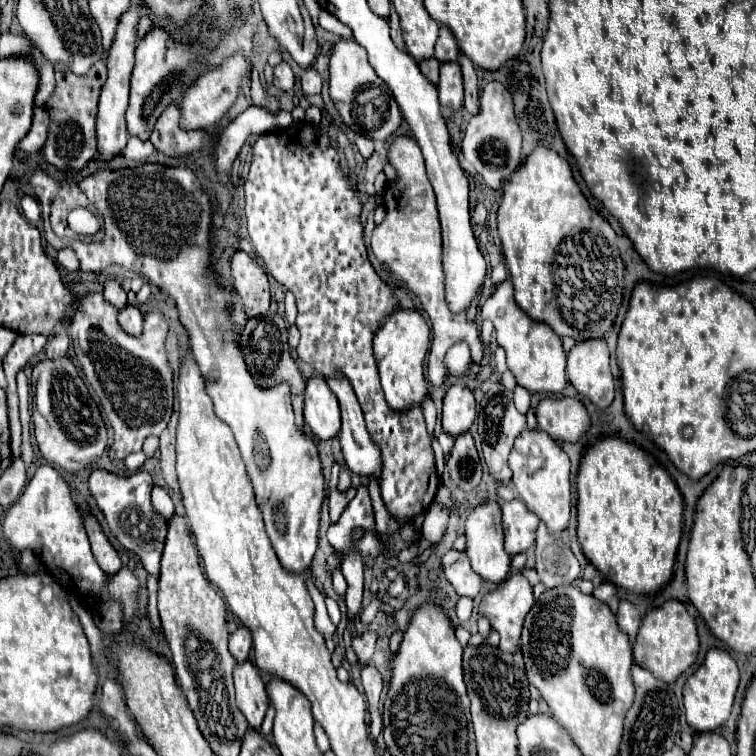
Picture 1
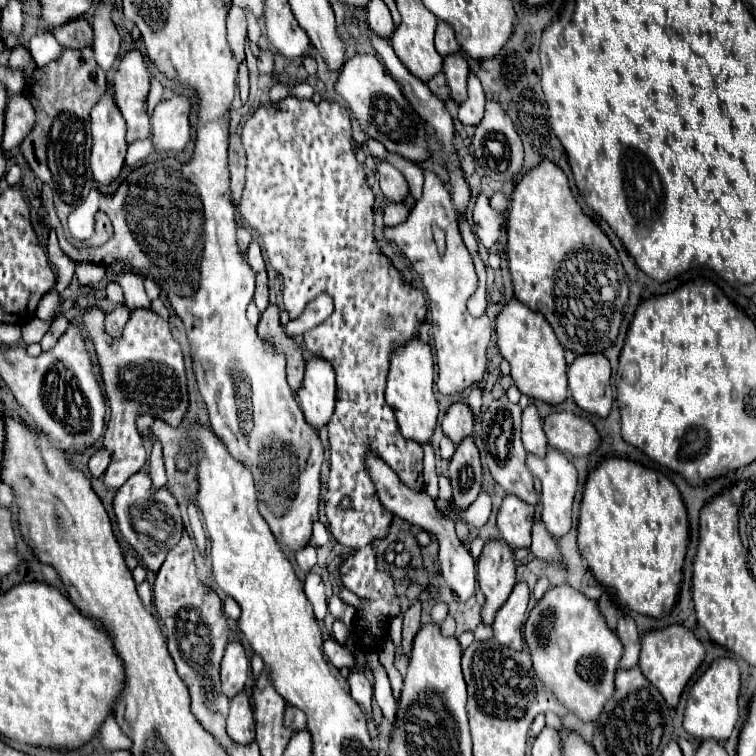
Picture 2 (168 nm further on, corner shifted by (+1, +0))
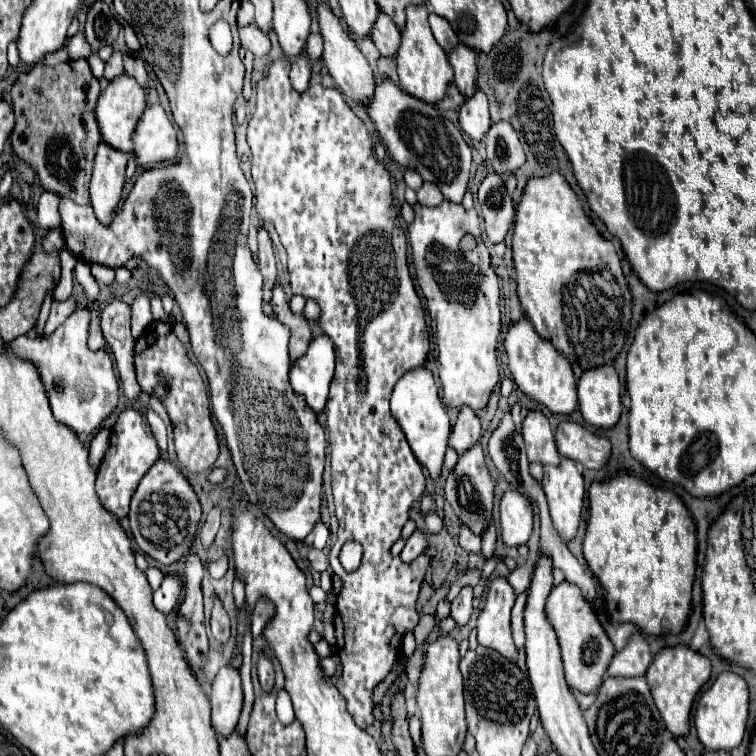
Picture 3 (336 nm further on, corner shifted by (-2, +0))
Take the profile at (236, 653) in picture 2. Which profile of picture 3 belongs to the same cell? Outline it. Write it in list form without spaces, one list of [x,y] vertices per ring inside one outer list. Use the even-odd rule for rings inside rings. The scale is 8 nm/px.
[[[232,664],[220,668],[220,672],[216,674],[210,690],[210,704],[212,704],[212,724],[218,736],[228,736],[238,724],[244,704],[240,670],[234,668]]]

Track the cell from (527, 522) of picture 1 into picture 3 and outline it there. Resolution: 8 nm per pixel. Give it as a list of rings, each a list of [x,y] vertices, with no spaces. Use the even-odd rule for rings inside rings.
[[[508,490],[500,502],[500,528],[502,538],[508,546],[528,544],[534,530],[532,504],[520,492]]]

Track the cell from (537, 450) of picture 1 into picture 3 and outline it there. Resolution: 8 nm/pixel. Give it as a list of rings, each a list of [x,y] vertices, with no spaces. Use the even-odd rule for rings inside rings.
[[[562,458],[558,466],[544,466],[542,486],[558,536],[564,542],[572,540],[580,524],[584,500],[584,478],[576,462]]]

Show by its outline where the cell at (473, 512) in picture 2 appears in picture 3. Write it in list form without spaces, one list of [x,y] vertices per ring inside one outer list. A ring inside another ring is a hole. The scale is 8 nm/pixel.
[[[494,522],[486,526],[486,530],[482,532],[482,554],[486,558],[490,558],[494,554],[494,546],[496,546],[496,526]]]

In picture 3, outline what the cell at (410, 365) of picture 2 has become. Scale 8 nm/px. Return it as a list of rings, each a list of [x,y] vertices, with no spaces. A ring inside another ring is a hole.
[[[426,364],[420,368],[412,368],[412,372],[408,370],[398,380],[398,384],[394,386],[394,392],[392,392],[390,408],[392,408],[394,420],[398,422],[398,426],[406,434],[408,444],[410,444],[412,452],[416,454],[416,458],[420,460],[420,464],[428,470],[428,474],[432,478],[438,478],[440,468],[442,468],[442,460],[444,460],[444,452],[448,448],[450,418],[444,410],[444,404],[440,402],[434,376]]]

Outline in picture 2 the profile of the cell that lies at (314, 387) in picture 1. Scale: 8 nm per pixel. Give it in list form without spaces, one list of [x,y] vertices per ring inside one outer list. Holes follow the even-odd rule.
[[[311,358],[305,366],[297,400],[307,424],[321,428],[329,422],[335,406],[335,372],[323,358]]]

